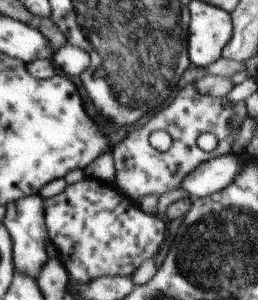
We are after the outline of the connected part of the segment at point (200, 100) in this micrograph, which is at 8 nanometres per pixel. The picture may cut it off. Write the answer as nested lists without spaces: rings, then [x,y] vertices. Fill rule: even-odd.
[[[194,82],[186,84],[176,93],[176,98],[170,104],[153,113],[152,118],[142,128],[129,133],[116,144],[115,151],[112,152],[116,188],[135,202],[144,195],[159,196],[168,190],[179,188],[182,179],[199,164],[231,154],[230,146],[236,140],[240,128],[239,126],[235,129],[228,125],[228,120],[234,116],[234,105],[225,96],[203,95],[197,91]],[[155,130],[164,130],[169,134],[172,144],[166,152],[158,152],[148,144],[147,137]],[[202,132],[214,134],[217,140],[214,150],[205,152],[196,145],[196,137]]]

